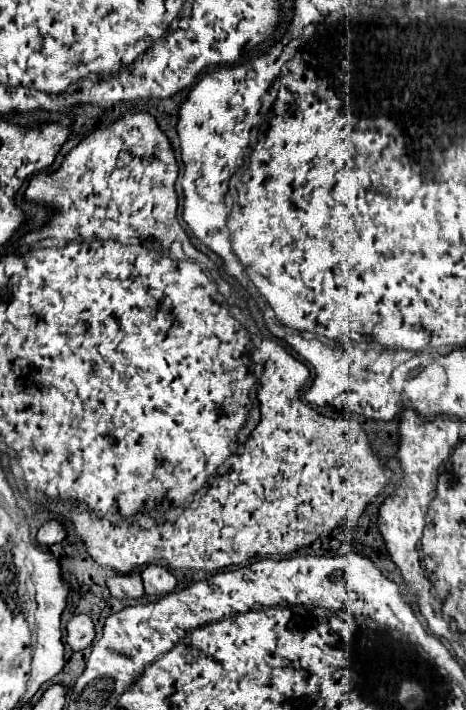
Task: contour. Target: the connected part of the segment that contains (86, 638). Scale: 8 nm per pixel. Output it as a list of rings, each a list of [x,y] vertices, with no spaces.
[[[74,615],[70,621],[68,621],[68,645],[72,647],[72,651],[82,651],[86,647],[92,645],[94,641],[94,621],[90,619],[90,615]]]

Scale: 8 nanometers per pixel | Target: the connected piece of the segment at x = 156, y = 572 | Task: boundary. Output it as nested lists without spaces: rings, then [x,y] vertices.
[[[146,565],[142,569],[142,579],[148,595],[166,595],[176,587],[176,577],[160,565]]]

